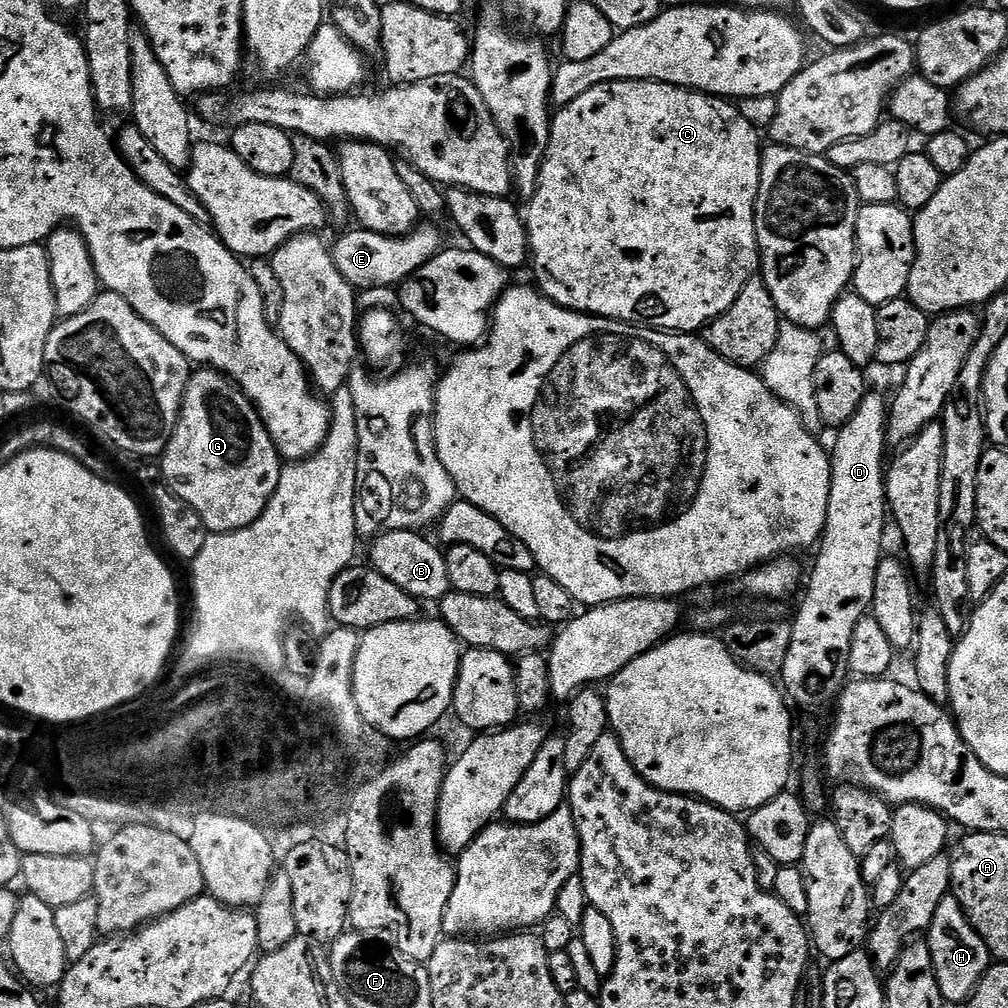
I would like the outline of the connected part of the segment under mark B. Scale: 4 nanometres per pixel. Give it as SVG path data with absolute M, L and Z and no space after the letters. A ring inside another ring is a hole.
M419 531L383 532L371 541L371 567L381 572L394 586L402 586L406 594L421 602L439 602L448 592L453 591L450 570L446 568L444 552L436 549Z

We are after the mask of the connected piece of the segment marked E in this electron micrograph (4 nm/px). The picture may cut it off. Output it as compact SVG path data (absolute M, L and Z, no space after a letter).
M424 223L413 228L407 236L383 236L377 232L363 230L346 233L337 244L331 245L334 266L338 266L338 274L346 278L346 282L353 290L390 288L403 284L442 250L440 232L432 225L435 223Z

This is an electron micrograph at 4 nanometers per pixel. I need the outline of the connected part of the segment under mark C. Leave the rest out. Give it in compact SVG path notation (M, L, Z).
M615 80L614 82L604 82L586 90L586 94L582 94L582 98L574 98L574 102L570 102L564 108L559 109L551 117L550 127L552 133L548 139L544 164L540 168L536 193L526 204L530 268L536 271L534 284L539 291L543 292L545 296L549 296L556 304L568 308L572 312L587 312L590 316L604 316L607 320L620 320L623 324L638 324L645 330L659 330L673 334L699 333L710 321L717 320L723 312L730 310L730 306L734 306L738 294L742 294L742 290L748 285L749 280L757 275L760 266L760 247L756 241L756 199L760 185L760 162L762 159L761 133L754 126L750 126L750 122L746 122L746 118L742 118L739 107L735 103L707 92L697 92L691 88L679 88L673 84L660 84L657 80Z

